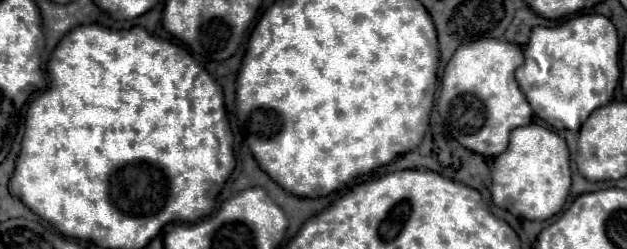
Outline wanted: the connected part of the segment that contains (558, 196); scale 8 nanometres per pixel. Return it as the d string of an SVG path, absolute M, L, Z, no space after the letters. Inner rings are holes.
M537 123L515 129L511 133L507 151L501 153L493 163L491 181L491 195L497 207L507 209L521 219L545 221L553 217L565 205L571 187L569 149L565 139Z

